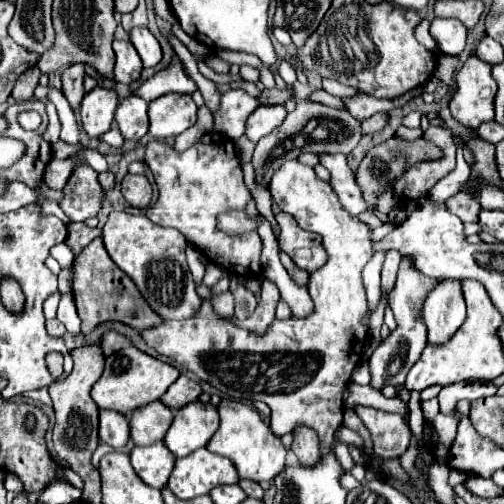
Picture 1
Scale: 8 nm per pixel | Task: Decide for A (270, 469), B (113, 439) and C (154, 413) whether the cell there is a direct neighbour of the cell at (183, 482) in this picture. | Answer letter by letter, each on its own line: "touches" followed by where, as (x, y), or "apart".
A: touches (227, 458)
B: apart
C: apart

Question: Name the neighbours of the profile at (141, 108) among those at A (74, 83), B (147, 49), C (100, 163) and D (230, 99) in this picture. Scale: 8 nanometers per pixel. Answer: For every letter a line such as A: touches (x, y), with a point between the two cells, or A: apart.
A: apart
B: apart
C: apart
D: apart

